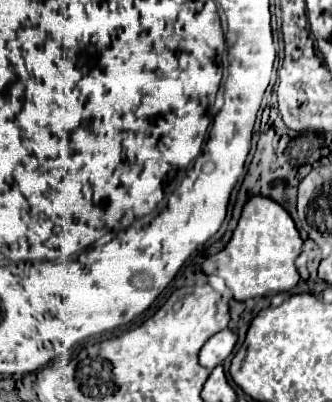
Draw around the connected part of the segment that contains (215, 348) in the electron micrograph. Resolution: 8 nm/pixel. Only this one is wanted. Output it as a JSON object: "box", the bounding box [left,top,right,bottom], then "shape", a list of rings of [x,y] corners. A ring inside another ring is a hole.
{"box":[199,329,237,369],"shape":[[[229,329],[219,331],[213,335],[199,351],[199,363],[207,369],[215,369],[219,363],[223,363],[231,353],[237,343],[237,335]]]}

